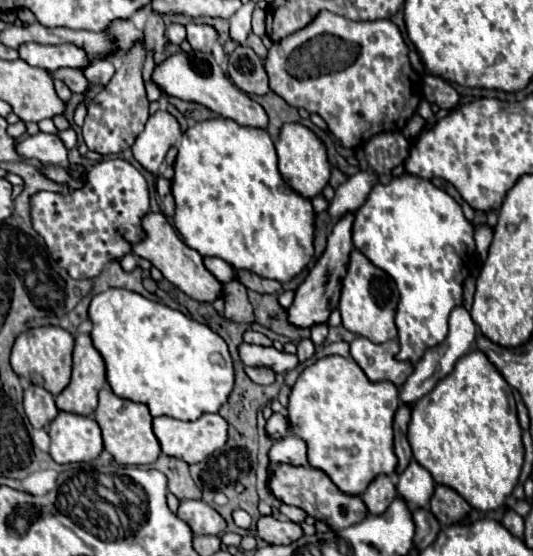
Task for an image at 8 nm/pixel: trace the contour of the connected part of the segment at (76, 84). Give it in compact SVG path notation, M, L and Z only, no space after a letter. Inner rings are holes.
M62 68L62 72L54 72L52 74L54 78L60 78L62 82L68 84L68 88L74 92L74 94L86 94L90 82L86 80L86 76L82 72L74 72L72 68Z

